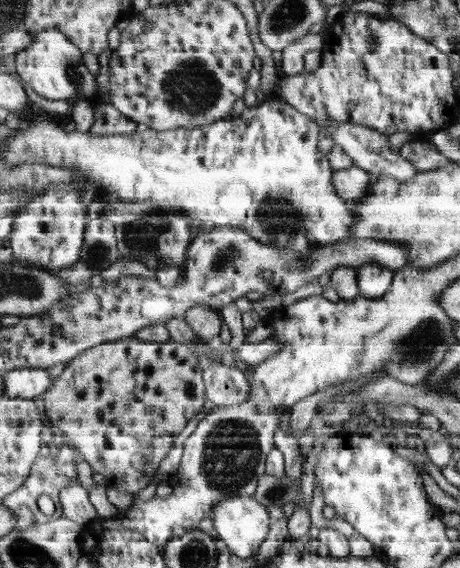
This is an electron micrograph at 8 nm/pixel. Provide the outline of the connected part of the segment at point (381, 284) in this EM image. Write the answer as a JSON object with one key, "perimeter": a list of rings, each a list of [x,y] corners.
{"perimeter":[[[367,263],[365,267],[357,269],[359,273],[359,285],[361,285],[361,297],[363,299],[379,299],[385,297],[393,289],[395,271],[387,269],[377,263]]]}

